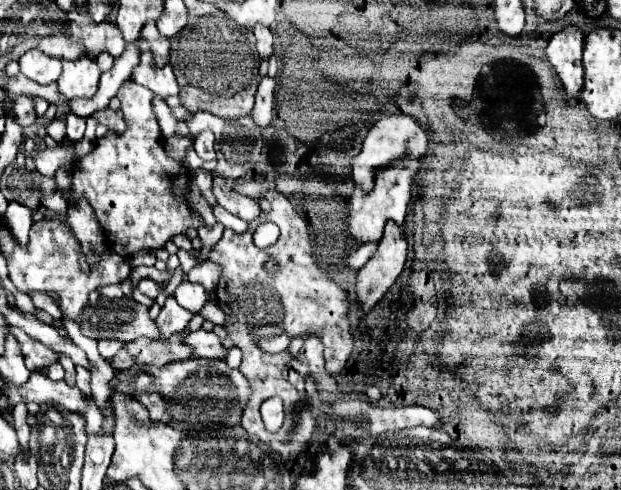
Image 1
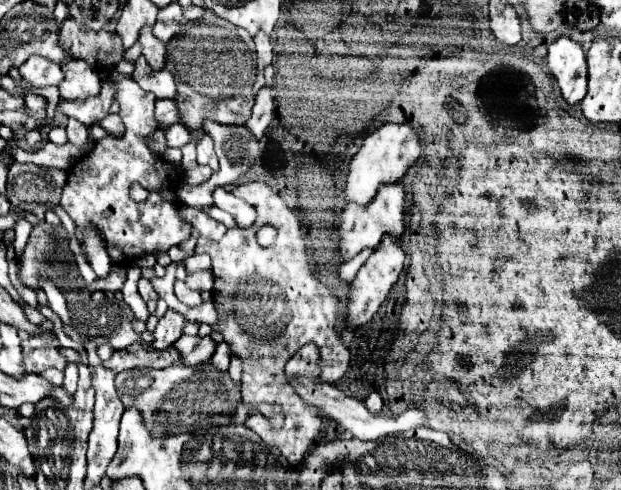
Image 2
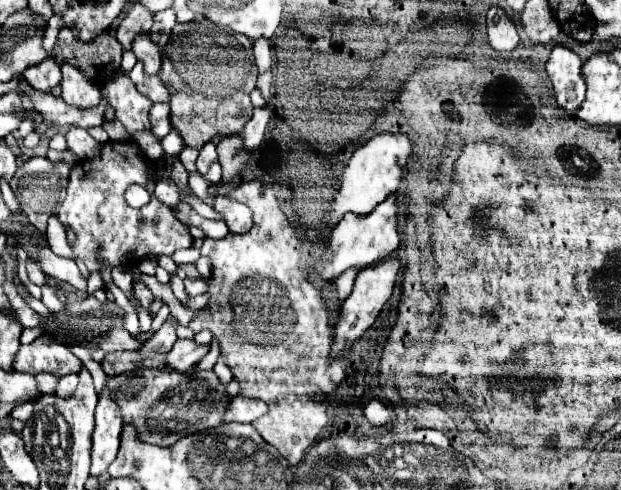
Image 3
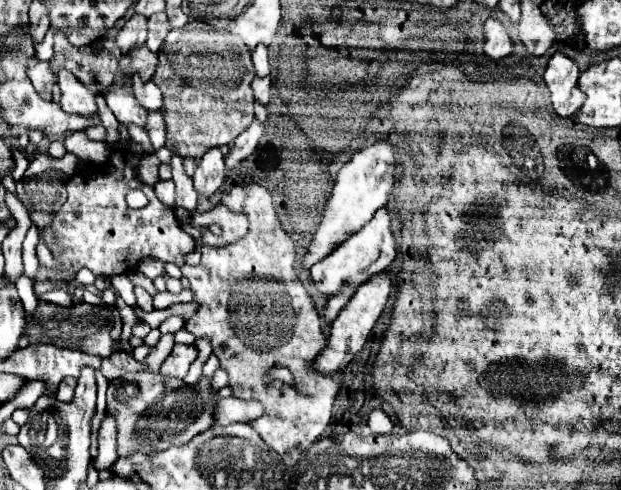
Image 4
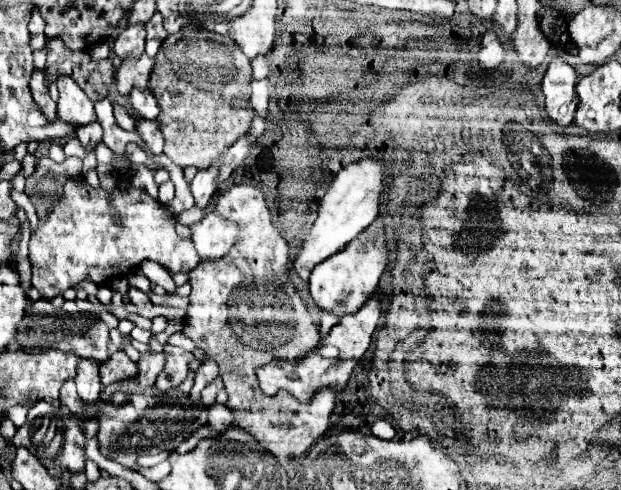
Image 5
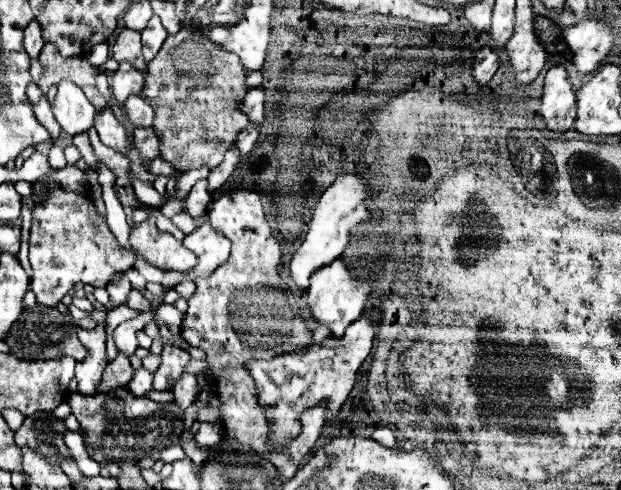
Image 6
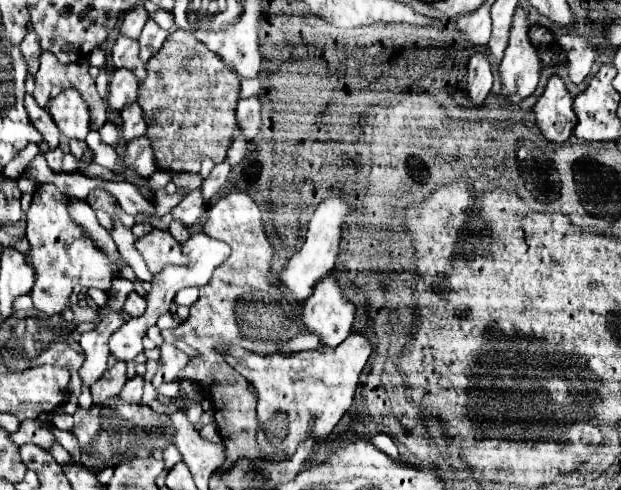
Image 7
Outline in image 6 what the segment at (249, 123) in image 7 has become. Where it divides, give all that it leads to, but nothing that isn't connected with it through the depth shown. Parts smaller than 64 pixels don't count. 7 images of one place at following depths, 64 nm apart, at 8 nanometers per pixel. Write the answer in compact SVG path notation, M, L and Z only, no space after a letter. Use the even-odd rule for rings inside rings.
M262 86L248 90L246 100L242 102L242 110L250 116L252 122L262 124L262 120L264 120L264 108L266 108L266 90Z

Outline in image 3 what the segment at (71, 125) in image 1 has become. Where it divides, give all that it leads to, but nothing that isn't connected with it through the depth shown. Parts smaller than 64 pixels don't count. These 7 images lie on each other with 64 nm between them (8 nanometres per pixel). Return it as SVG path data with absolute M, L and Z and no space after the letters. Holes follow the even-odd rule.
M71 127L65 138L67 148L72 150L77 158L80 158L79 161L100 157L101 144L96 142L96 140L88 134L88 130L79 127Z

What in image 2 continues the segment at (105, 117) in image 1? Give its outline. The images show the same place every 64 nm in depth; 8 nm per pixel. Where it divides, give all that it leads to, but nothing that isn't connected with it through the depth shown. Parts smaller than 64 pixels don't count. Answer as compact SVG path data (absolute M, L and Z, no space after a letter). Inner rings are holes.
M116 113L108 114L104 120L100 120L100 126L108 132L108 134L114 134L114 136L122 136L122 120Z

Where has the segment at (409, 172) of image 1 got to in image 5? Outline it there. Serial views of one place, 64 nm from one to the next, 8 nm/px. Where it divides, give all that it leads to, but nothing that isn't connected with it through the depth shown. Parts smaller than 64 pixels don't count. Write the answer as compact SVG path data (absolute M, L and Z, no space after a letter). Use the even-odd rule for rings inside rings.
M376 216L376 220L368 228L364 228L356 240L346 244L346 248L342 248L328 260L320 262L312 270L310 274L312 298L320 308L332 310L338 316L358 310L362 306L362 300L366 300L366 296L378 288L378 280L386 270L388 258L390 258L390 248L384 234L384 218Z

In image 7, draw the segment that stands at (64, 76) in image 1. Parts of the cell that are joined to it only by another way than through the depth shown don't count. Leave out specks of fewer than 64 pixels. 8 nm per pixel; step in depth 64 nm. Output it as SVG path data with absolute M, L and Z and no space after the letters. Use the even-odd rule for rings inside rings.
M66 88L52 98L48 112L66 138L84 140L90 132L90 108L76 88Z

